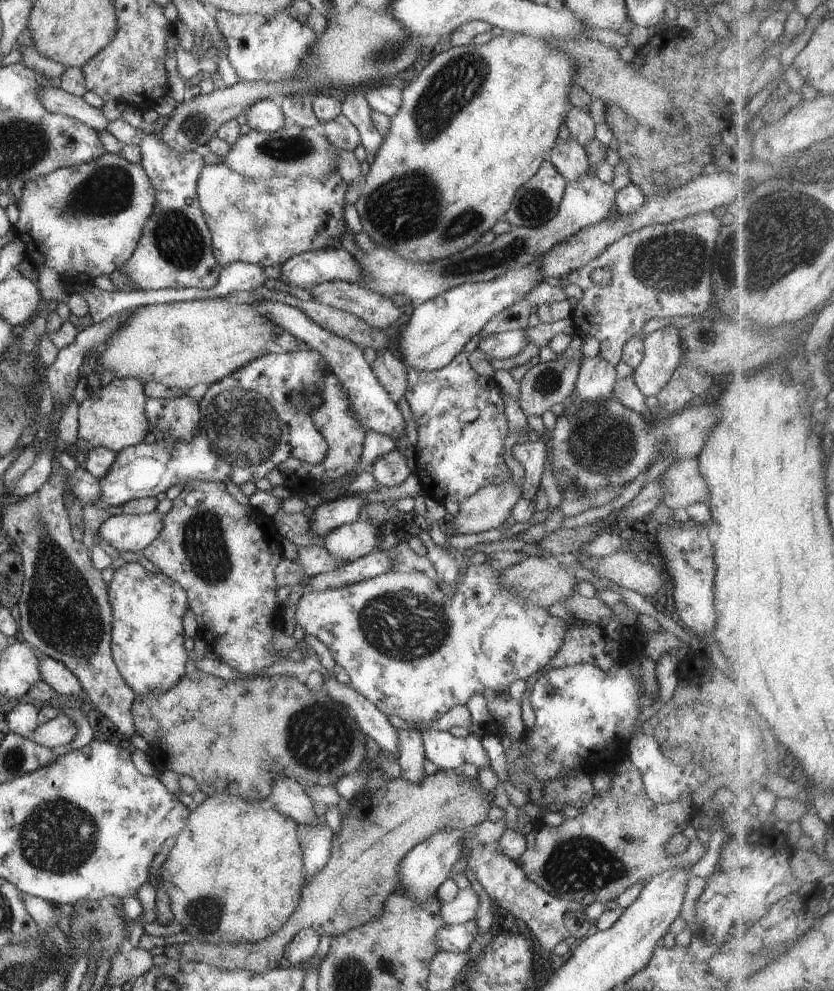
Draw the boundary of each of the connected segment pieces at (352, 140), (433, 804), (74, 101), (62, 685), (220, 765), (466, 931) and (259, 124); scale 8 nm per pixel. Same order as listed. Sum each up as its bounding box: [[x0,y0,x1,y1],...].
[[318,114,361,151],[163,760,494,974],[37,87,109,131],[38,653,83,697],[131,661,366,802],[436,920,480,953],[243,99,288,133]]

